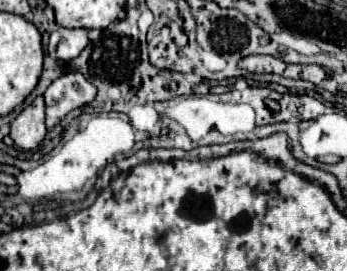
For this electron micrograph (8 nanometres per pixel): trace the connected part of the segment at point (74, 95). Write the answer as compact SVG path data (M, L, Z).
M66 73L58 77L44 93L48 129L58 125L72 109L92 103L94 97L96 87L86 81L82 73Z

